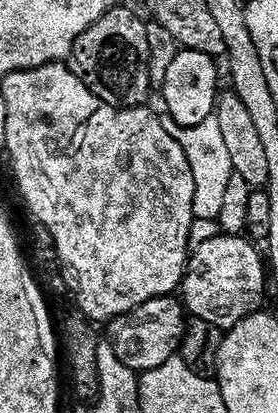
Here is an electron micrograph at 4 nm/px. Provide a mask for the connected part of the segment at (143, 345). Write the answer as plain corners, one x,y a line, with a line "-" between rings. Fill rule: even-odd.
176,298
152,299
139,309
121,315
108,324
108,342
112,343
115,353
119,353
119,361
138,373
159,369
163,361
174,358
180,352
181,342
185,336
187,312

